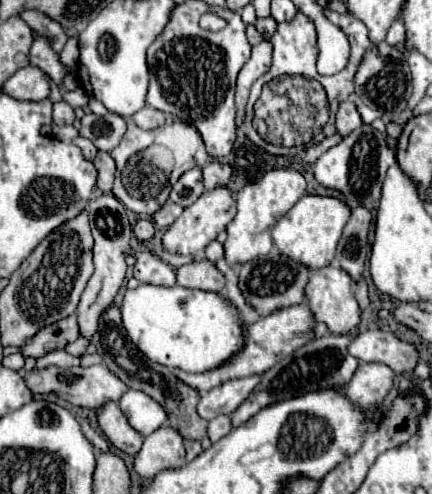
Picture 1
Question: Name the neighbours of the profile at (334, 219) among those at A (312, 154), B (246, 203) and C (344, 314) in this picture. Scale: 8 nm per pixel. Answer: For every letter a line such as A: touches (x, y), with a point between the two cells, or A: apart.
A: apart
B: touches (282, 216)
C: touches (323, 266)

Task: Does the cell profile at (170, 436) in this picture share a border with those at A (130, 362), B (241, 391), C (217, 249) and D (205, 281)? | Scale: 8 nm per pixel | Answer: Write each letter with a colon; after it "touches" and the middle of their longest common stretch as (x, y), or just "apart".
A: touches (176, 429)
B: apart
C: apart
D: apart

